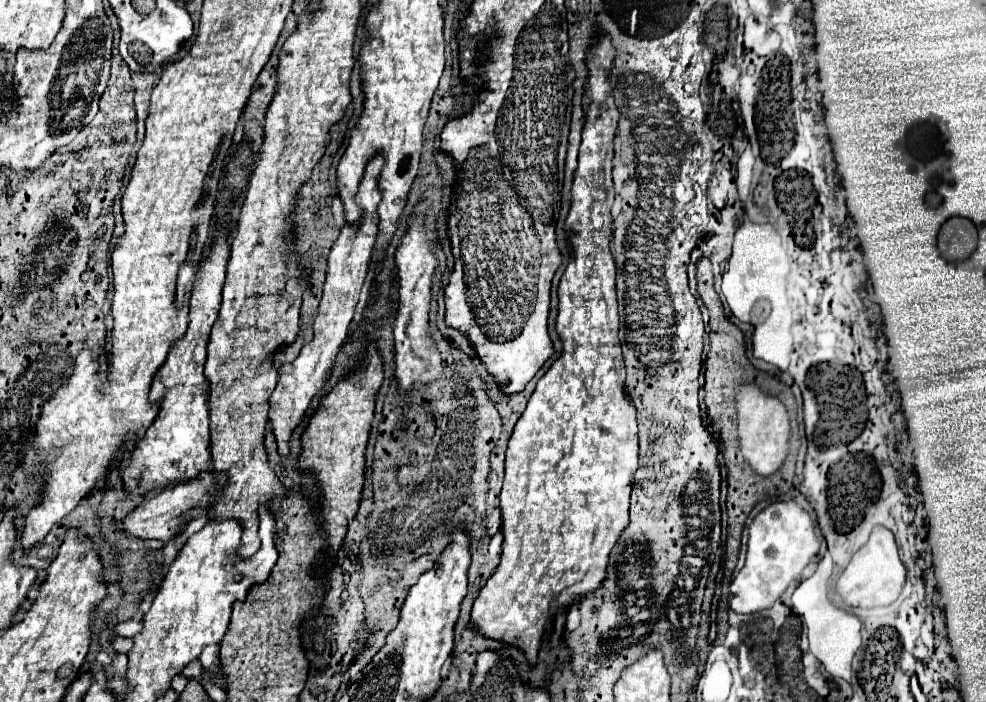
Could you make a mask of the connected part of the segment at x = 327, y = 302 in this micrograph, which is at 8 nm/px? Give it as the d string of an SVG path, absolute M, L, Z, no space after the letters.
M378 155L374 157L364 173L364 179L360 183L356 201L362 205L362 221L360 225L352 227L352 225L344 225L338 241L334 243L330 257L328 257L328 273L326 273L326 283L324 283L324 293L322 293L322 301L320 301L320 315L314 319L314 339L302 347L300 355L294 359L292 369L288 373L280 375L280 381L276 385L276 391L272 393L270 399L270 427L276 435L278 441L278 451L282 453L282 457L288 457L290 453L290 437L294 433L294 429L302 423L314 395L324 387L326 379L330 377L330 371L334 367L336 355L340 353L346 337L348 337L348 325L354 317L358 299L360 299L360 291L368 273L368 265L370 265L370 255L372 255L372 247L376 243L378 237L378 203L382 199L382 193L378 189L378 175L384 167L384 159Z

